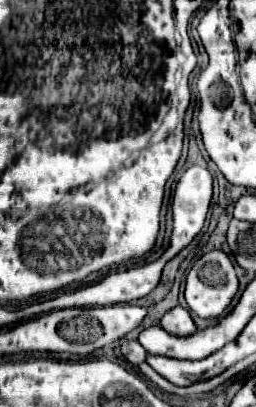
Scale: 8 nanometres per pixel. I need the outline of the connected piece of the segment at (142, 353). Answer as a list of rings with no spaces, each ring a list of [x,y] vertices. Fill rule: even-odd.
[[[132,340],[132,342],[124,342],[120,346],[122,350],[122,356],[130,362],[130,364],[140,364],[146,360],[146,350],[140,346],[138,340]]]

